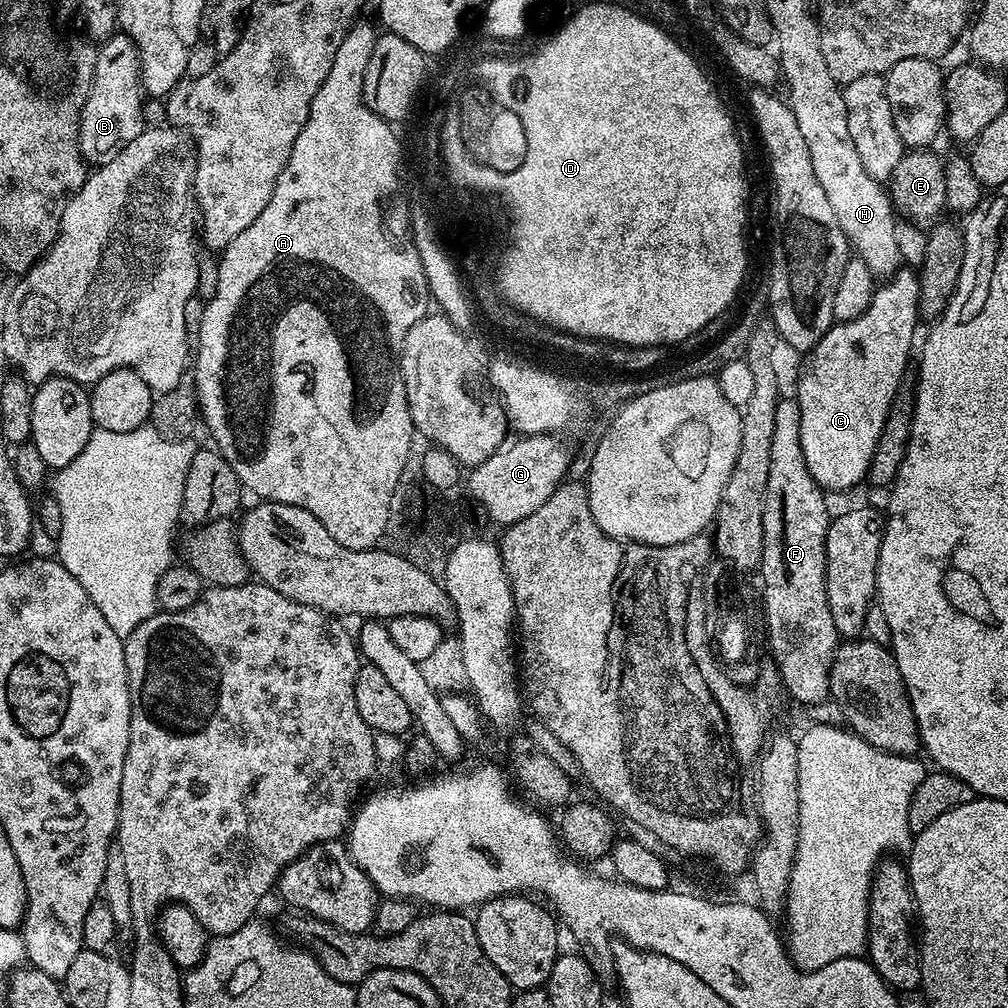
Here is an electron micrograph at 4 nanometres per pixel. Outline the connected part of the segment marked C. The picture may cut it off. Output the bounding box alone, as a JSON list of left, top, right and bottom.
[795,267,919,492]

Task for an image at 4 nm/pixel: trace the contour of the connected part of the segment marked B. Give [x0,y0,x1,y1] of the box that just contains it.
[80,34,145,166]

